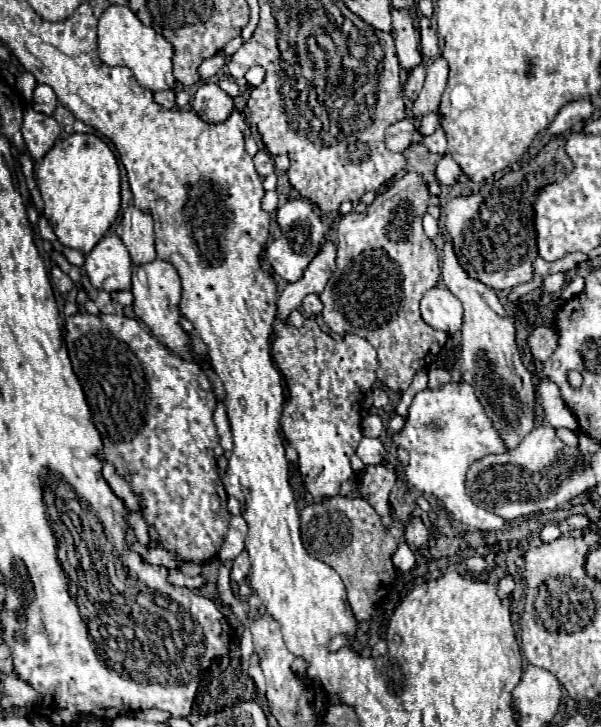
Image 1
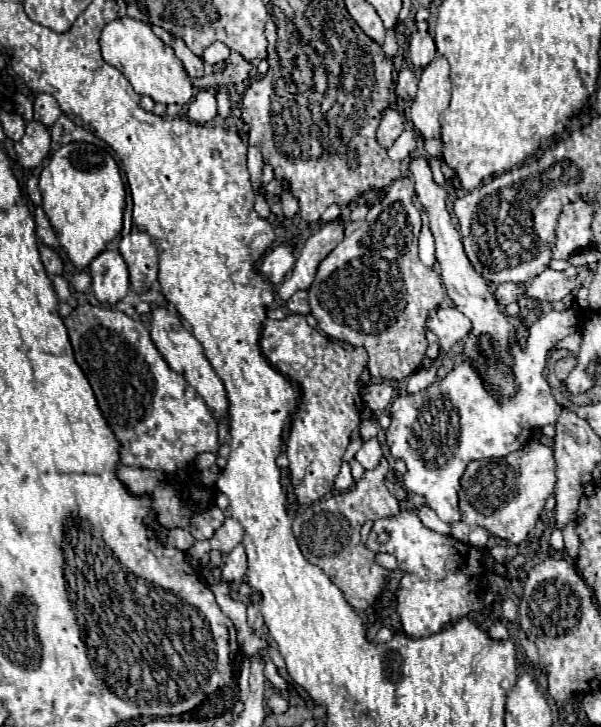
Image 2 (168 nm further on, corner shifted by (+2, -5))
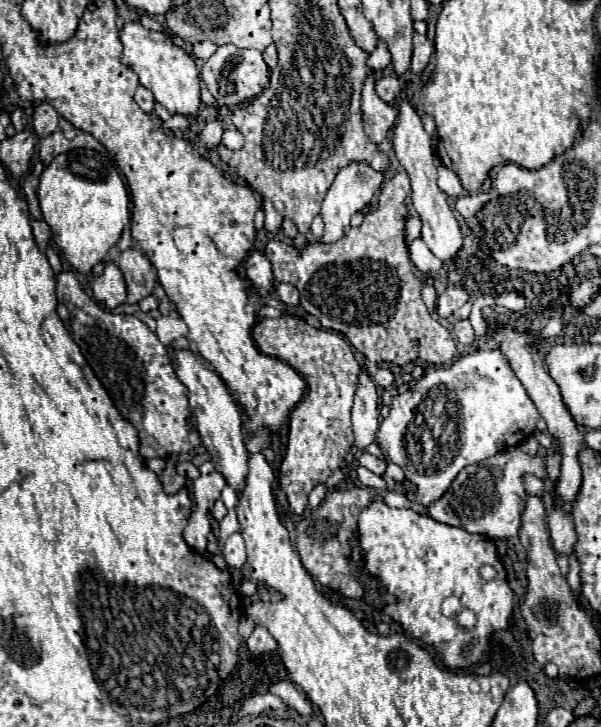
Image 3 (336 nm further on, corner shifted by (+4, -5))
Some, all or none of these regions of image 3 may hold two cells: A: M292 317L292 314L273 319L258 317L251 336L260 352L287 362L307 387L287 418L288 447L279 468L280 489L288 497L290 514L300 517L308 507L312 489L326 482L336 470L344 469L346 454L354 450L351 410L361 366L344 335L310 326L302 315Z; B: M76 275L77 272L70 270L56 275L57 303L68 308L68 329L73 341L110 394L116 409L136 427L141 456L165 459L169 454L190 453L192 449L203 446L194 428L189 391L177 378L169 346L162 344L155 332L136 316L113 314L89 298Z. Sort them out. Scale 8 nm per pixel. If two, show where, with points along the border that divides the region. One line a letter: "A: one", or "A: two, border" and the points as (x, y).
A: one
B: one

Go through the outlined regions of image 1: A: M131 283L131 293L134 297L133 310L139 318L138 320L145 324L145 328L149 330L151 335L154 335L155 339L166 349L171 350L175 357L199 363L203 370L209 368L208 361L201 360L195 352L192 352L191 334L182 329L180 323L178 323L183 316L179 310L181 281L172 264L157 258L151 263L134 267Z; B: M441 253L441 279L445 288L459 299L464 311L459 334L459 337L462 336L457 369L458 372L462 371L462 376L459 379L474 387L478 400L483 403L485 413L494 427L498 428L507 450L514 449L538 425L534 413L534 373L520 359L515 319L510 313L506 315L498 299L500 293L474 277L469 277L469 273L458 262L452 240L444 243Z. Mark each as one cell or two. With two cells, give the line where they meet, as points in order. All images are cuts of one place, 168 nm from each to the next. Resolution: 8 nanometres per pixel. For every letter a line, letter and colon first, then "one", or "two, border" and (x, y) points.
A: one
B: one

